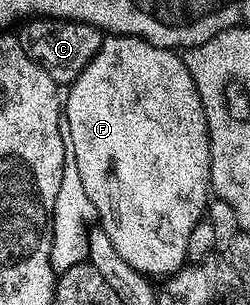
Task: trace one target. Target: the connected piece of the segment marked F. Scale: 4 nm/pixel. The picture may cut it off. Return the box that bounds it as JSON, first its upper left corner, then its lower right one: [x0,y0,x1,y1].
[64,35,212,278]

